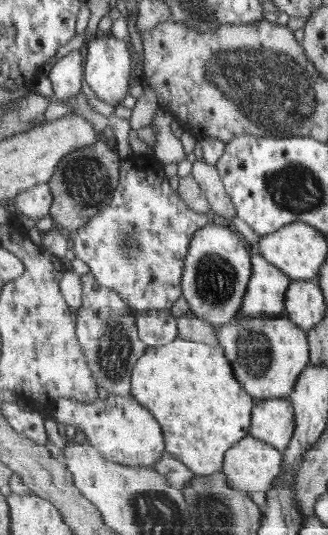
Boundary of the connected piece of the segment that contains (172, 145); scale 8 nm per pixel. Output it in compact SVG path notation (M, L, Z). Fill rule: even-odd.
M157 109L157 117L151 123L151 128L155 129L154 153L156 158L165 165L177 165L187 158L181 140L171 132L171 122L176 120L176 116L169 110Z

